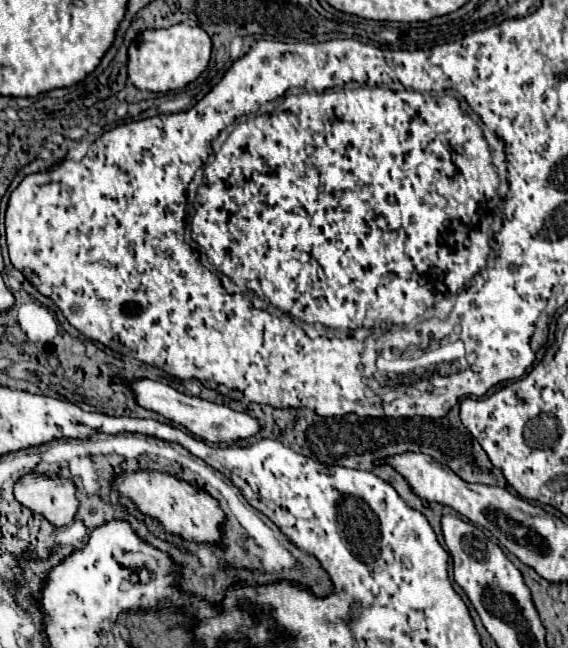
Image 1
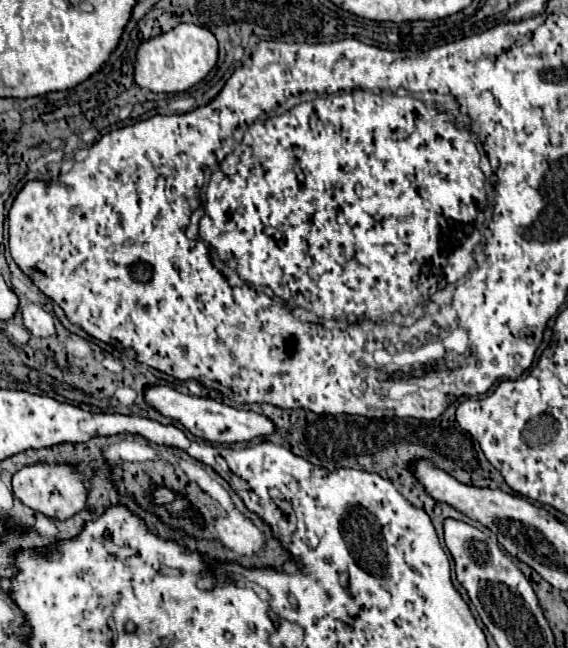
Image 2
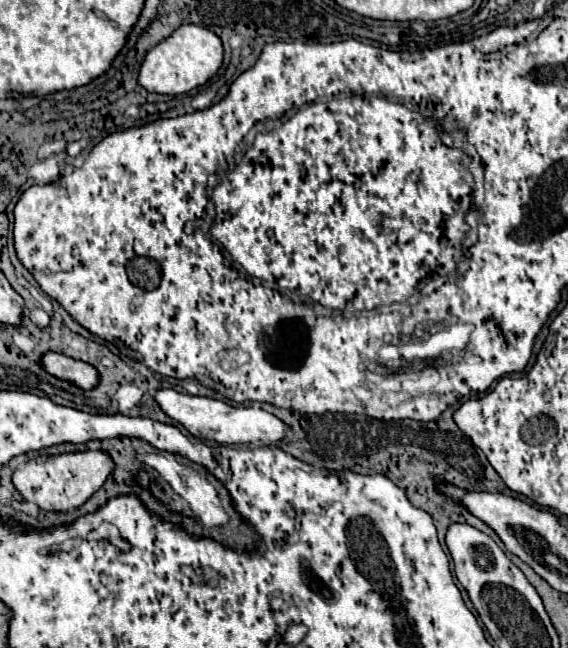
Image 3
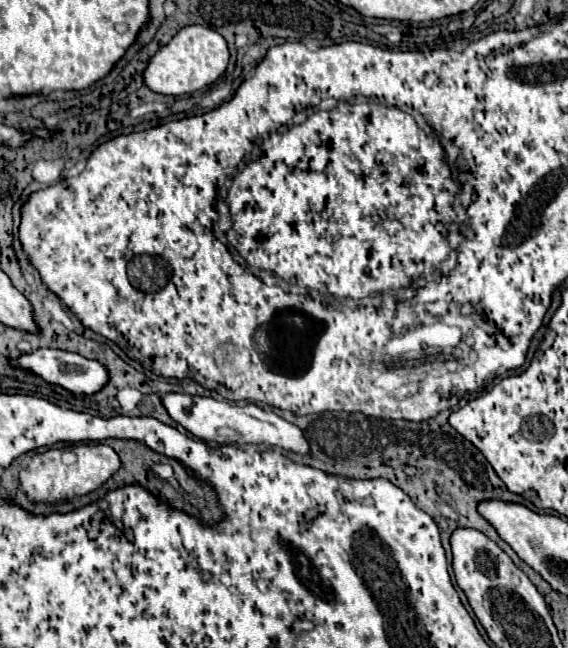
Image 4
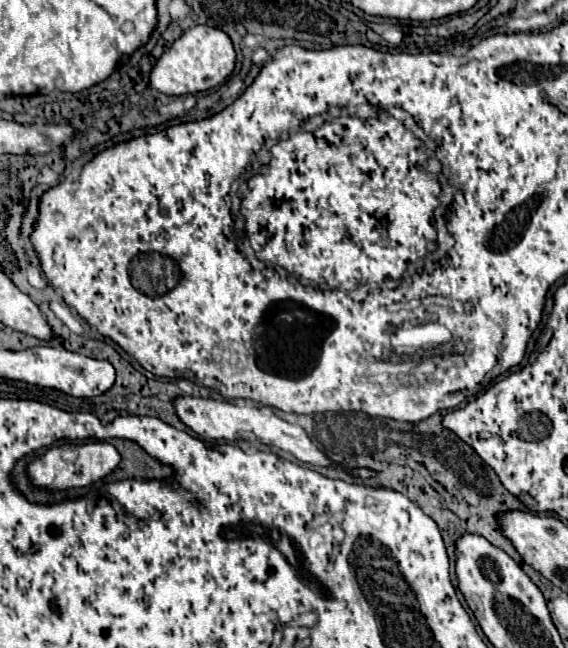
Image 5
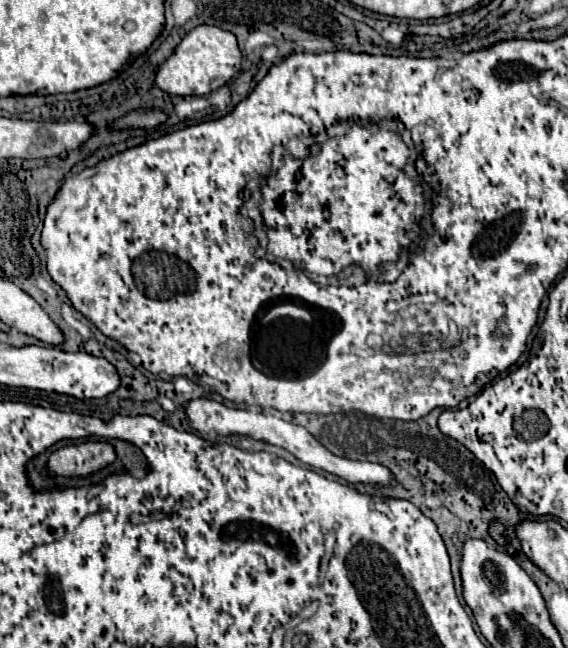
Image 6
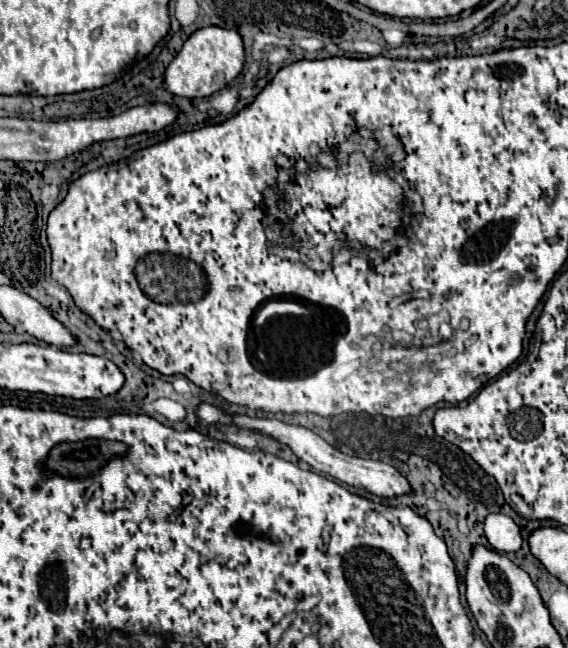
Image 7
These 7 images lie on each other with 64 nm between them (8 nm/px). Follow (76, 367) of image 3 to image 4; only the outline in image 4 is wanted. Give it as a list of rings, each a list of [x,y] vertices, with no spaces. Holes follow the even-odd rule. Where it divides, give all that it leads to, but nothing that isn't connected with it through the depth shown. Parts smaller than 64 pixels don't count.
[[[40,348],[40,350],[34,350],[32,354],[20,356],[18,360],[12,360],[12,364],[14,366],[22,366],[28,372],[34,372],[34,374],[42,376],[46,382],[58,384],[58,386],[74,392],[74,394],[96,394],[108,382],[108,372],[106,372],[106,366],[104,364],[100,364],[96,360],[88,360],[88,358],[80,356],[80,354],[64,352],[64,350]]]

